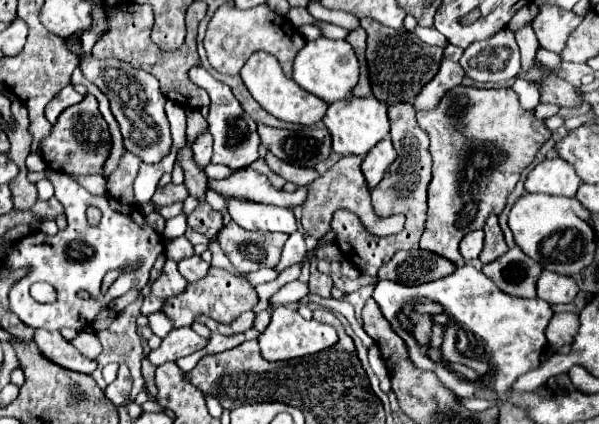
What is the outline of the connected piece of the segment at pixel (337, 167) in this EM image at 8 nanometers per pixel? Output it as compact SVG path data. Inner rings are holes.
M344 156L322 178L318 178L318 180L314 180L310 184L308 198L306 198L304 206L302 206L304 208L302 228L304 228L306 234L310 234L316 240L320 240L330 230L332 212L336 212L338 208L352 210L352 213L358 216L363 226L374 236L384 237L397 234L403 230L405 223L405 216L403 214L396 214L387 218L380 218L380 216L374 214L372 204L370 204L368 184L366 184L366 180L362 176L360 164L362 164L362 156Z

